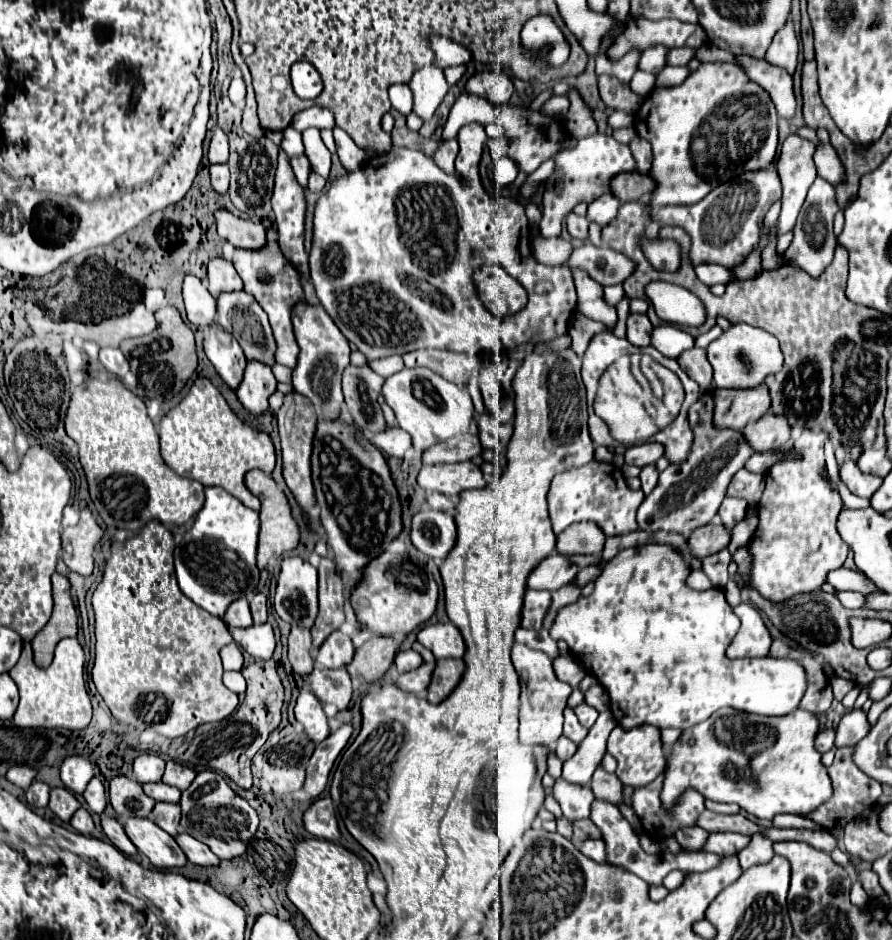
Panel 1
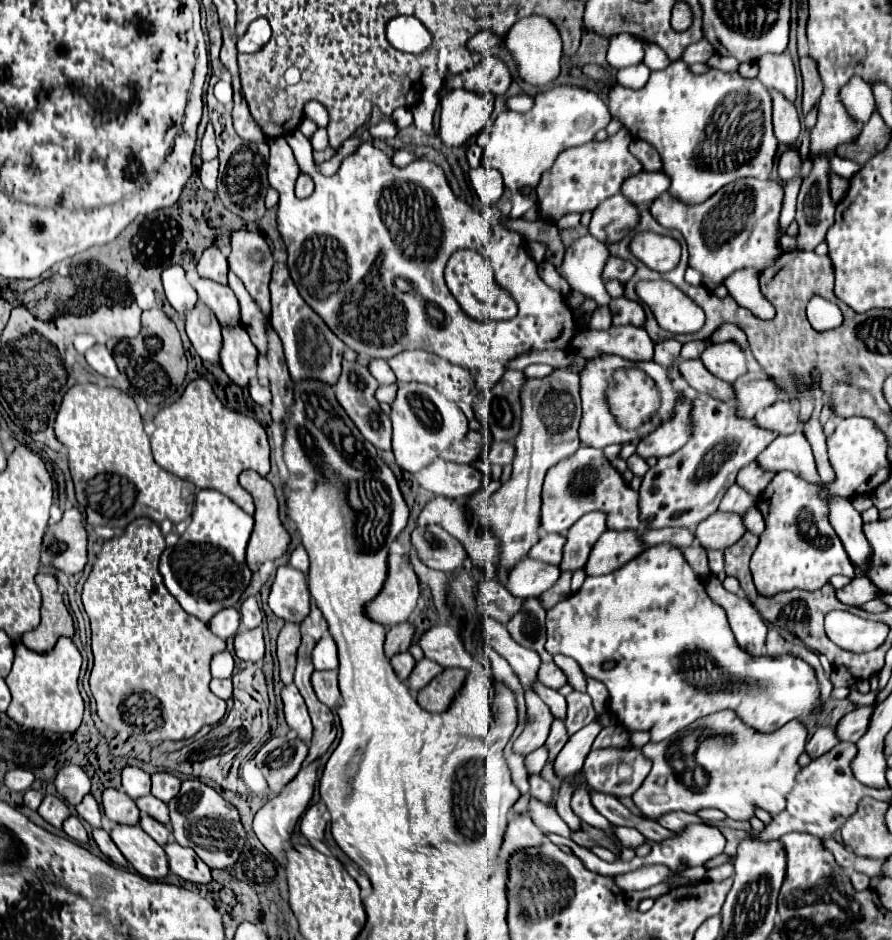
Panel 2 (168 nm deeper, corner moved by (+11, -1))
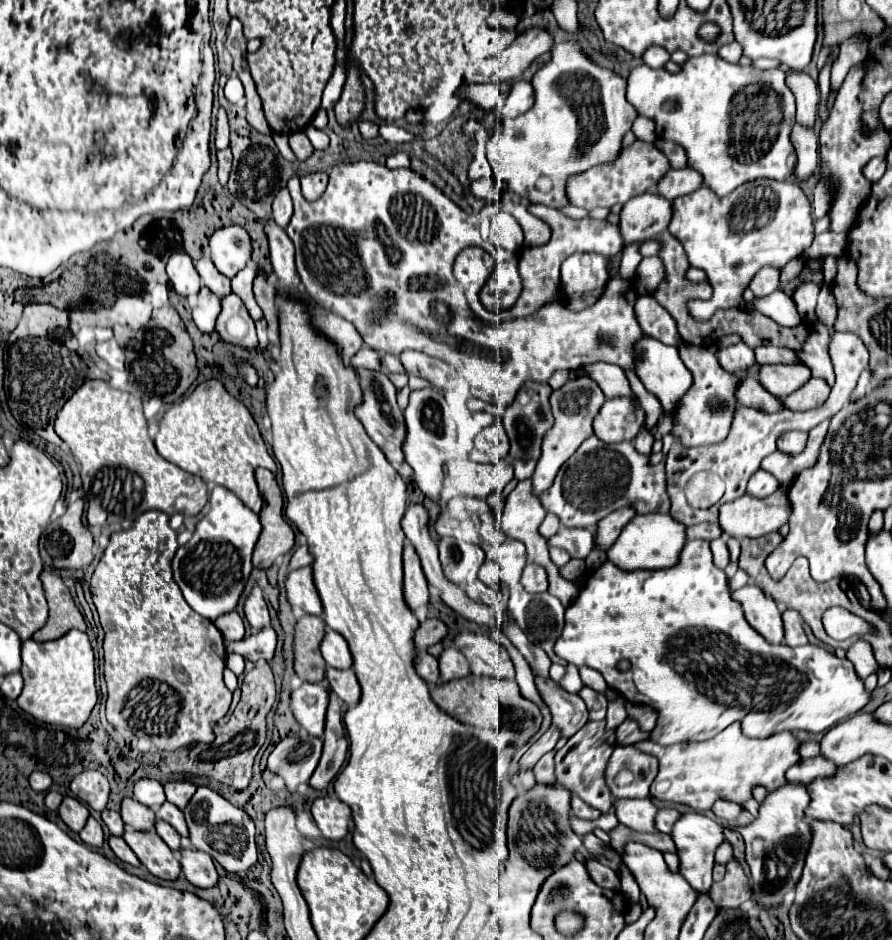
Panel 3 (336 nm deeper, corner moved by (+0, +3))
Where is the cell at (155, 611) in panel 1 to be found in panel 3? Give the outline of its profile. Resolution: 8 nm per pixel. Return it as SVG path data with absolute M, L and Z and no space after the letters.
M150 510L150 512L144 512L142 516L136 518L136 522L128 528L128 530L122 530L122 532L114 532L110 536L110 542L92 574L92 580L90 580L90 592L92 592L92 600L94 600L94 606L98 610L98 616L100 616L100 624L104 628L104 678L106 678L106 686L108 686L108 700L106 700L106 720L108 724L112 724L118 732L122 732L122 710L124 710L124 702L128 698L128 694L142 682L142 680L152 680L154 682L154 706L160 708L160 714L156 714L156 722L158 724L158 732L152 736L170 736L170 740L178 740L178 744L182 746L188 746L188 744L194 744L194 740L198 742L210 742L214 740L214 734L212 734L212 728L214 724L224 718L224 714L228 712L230 708L230 702L232 702L232 692L226 688L224 680L222 680L222 672L224 672L224 658L226 658L226 650L224 650L224 640L222 640L222 634L218 632L218 628L198 616L188 604L186 600L182 600L182 592L178 592L178 584L174 584L172 580L172 568L170 568L170 562L174 558L178 550L178 542L176 542L176 532L168 526L168 516L158 512L158 510Z

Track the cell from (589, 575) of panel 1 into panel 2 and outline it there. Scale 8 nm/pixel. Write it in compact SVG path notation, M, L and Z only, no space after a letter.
M603 532L603 536L593 544L589 560L585 564L587 576L601 576L623 566L627 560L635 558L643 550L639 542L639 532Z

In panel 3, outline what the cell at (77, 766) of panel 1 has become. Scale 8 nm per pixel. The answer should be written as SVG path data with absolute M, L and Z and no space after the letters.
M86 770L82 774L78 774L72 784L70 790L74 792L74 796L80 802L86 802L86 806L102 812L108 804L108 796L110 796L110 784L106 780L104 774L100 774L98 770Z

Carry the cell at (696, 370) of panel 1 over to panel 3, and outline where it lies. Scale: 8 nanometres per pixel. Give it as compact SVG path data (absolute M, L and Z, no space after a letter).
M746 376L746 380L742 380L742 384L738 386L738 402L742 406L758 408L758 410L764 410L764 412L778 412L782 408L782 400L772 396L758 382L756 376Z

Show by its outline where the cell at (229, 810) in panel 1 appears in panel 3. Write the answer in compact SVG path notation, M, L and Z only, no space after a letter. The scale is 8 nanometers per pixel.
M200 786L190 800L190 804L184 810L188 828L190 828L190 840L192 844L210 854L226 872L238 874L246 872L250 866L256 864L256 842L254 842L254 822L252 818L242 810L232 806L228 800L224 800L218 792Z

